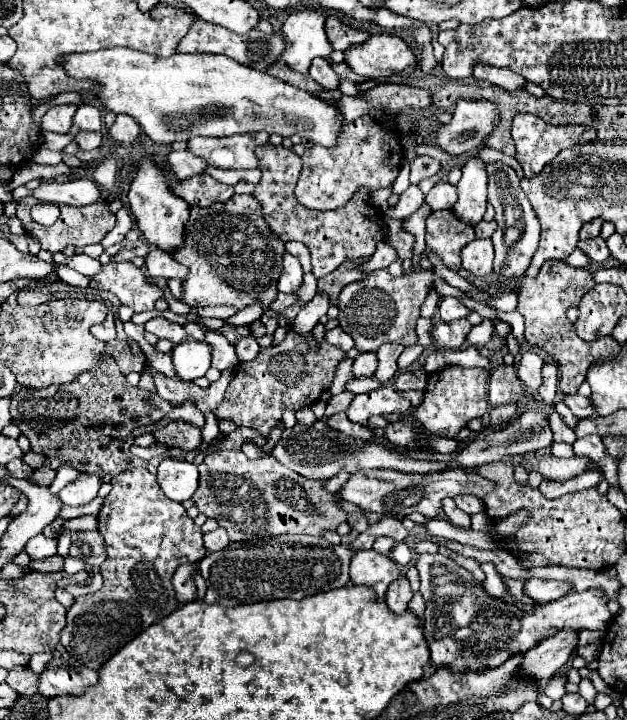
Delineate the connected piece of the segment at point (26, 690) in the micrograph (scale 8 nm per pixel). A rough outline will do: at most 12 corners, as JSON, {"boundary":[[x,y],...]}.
{"boundary":[[12,668],[6,684],[28,696],[38,688],[38,676],[28,668]]}

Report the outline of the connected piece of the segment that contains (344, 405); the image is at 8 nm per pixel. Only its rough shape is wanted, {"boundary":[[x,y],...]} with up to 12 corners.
{"boundary":[[343,391],[328,402],[324,420],[346,412],[355,394]]}

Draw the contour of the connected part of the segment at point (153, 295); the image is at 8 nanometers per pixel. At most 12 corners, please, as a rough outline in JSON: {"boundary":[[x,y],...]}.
{"boundary":[[112,262],[90,288],[116,294],[134,312],[154,310],[162,298],[132,262]]}

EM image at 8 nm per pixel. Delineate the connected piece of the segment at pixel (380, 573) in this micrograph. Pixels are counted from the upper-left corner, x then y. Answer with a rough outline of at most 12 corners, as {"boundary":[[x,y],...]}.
{"boundary":[[376,550],[352,554],[350,580],[384,600],[400,576],[398,564]]}

